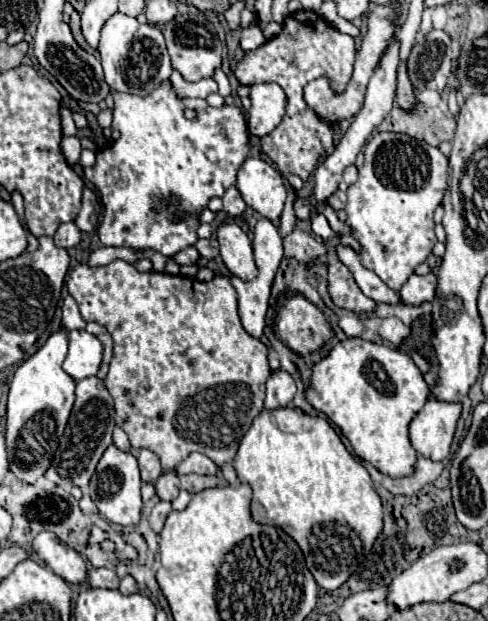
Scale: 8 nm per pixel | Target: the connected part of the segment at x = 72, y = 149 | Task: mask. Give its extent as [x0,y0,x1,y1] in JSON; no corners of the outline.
[61,137,81,165]

